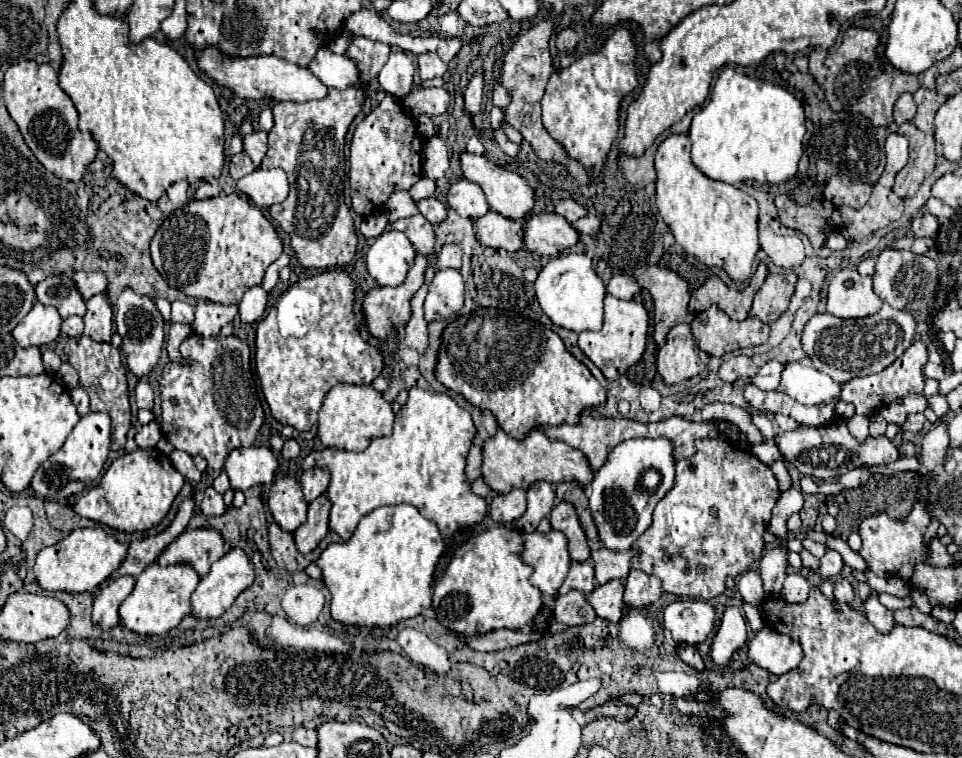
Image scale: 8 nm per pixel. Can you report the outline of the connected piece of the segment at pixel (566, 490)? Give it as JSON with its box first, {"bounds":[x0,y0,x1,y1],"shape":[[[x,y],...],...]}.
{"bounds":[556,482,600,550],"shape":[[[564,482],[564,484],[558,484],[556,486],[556,498],[558,500],[566,500],[570,502],[574,508],[576,508],[576,514],[580,518],[580,524],[584,528],[584,534],[586,534],[586,540],[588,540],[588,546],[590,550],[596,550],[600,548],[600,540],[598,540],[598,532],[596,532],[596,526],[592,522],[592,516],[590,516],[590,510],[588,510],[588,498],[584,494],[584,488],[578,486],[578,484],[570,484],[570,482]]]}

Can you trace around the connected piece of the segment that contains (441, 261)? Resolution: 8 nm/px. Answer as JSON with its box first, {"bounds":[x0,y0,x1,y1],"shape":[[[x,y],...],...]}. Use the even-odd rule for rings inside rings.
{"bounds":[438,244,462,270],"shape":[[[444,244],[440,254],[438,254],[438,270],[446,270],[446,268],[454,268],[458,270],[462,264],[462,250],[456,244]]]}

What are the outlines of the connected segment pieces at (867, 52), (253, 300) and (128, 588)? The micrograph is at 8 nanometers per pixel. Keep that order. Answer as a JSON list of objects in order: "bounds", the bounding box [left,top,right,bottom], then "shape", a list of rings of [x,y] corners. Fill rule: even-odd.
[{"bounds":[810,28,938,126],"shape":[[[848,28],[842,36],[842,44],[838,46],[836,54],[824,54],[824,50],[820,50],[820,48],[810,52],[810,74],[824,90],[824,96],[832,110],[842,112],[842,110],[850,108],[854,112],[860,112],[874,126],[890,126],[894,122],[893,108],[900,94],[914,93],[920,88],[920,85],[933,89],[938,70],[934,65],[920,76],[898,72],[898,70],[884,70],[876,62],[878,60],[876,46],[878,46],[878,34],[874,30]],[[846,52],[848,52],[848,60],[852,60],[852,64],[848,62],[848,66],[850,66],[848,70],[846,70]]]},{"bounds":[240,286,266,324],"shape":[[[252,286],[240,302],[240,320],[244,324],[254,324],[264,316],[266,292],[262,286]]]},{"bounds":[92,576,134,630],"shape":[[[122,576],[100,592],[100,596],[94,600],[94,608],[92,608],[92,622],[100,630],[110,630],[120,624],[118,608],[124,602],[124,598],[132,592],[132,588],[134,588],[134,578]]]}]

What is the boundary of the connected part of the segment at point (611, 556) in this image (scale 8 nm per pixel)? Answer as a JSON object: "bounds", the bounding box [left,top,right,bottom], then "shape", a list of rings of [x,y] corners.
{"bounds":[590,548,638,584],"shape":[[[600,548],[600,550],[592,552],[590,560],[592,560],[594,572],[596,572],[596,582],[606,584],[612,578],[626,582],[628,572],[630,572],[630,560],[634,556],[638,556],[636,548],[630,548],[626,552],[612,552],[612,550]]]}

